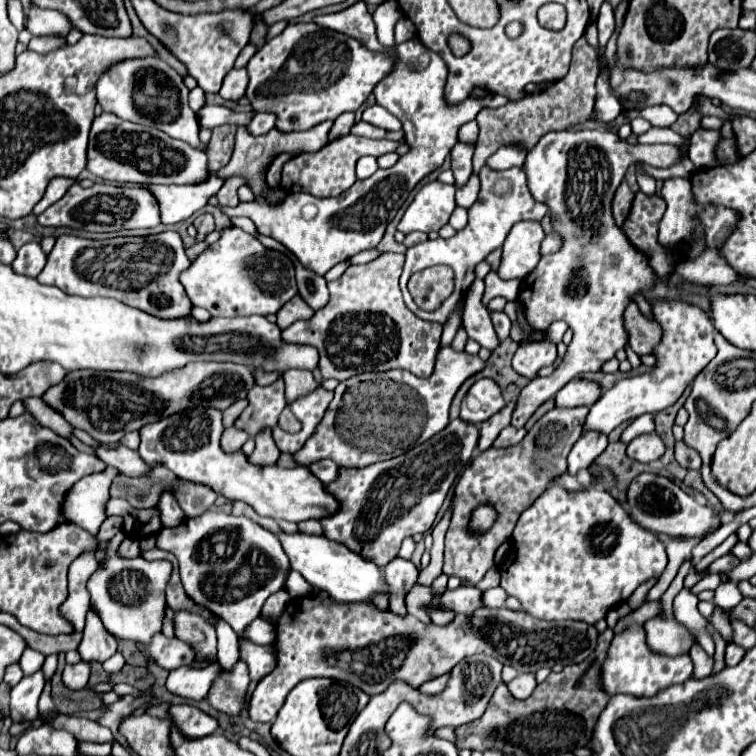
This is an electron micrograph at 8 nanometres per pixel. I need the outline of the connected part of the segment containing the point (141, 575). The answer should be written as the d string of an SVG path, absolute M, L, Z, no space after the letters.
M112 537L110 541L102 541L96 551L104 551L104 557L100 561L100 567L92 573L92 577L86 583L86 589L90 593L90 609L102 619L104 627L120 639L130 639L130 641L140 641L148 645L154 633L162 629L162 617L164 617L164 589L172 571L172 565L168 561L146 561L142 557L136 559L124 559L118 555L118 545L120 539Z

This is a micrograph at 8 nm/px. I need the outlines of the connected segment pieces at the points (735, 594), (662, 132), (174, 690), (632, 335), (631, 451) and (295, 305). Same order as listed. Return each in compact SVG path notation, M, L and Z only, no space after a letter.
M722 583L718 589L715 590L714 603L715 605L730 611L732 607L736 607L743 596L738 589L736 583Z
M652 127L650 131L646 131L644 135L640 135L640 137L638 137L638 143L642 143L642 145L666 143L666 145L682 147L686 141L684 141L684 137L680 137L680 135L678 135L678 133L674 133L672 129L658 129L658 127Z
M214 663L206 669L192 669L192 667L180 667L180 669L174 669L170 675L168 675L168 681L166 681L166 689L172 693L172 695L178 695L178 697L184 697L184 699L190 699L190 701L200 701L206 697L214 677L220 673L220 665Z
M640 311L624 313L624 329L628 333L628 343L638 355L650 355L652 345L660 339L660 325L648 321Z
M656 433L634 437L628 443L628 457L636 459L640 463L656 461L656 459L662 457L662 453L664 453L664 445L662 445L662 439Z
M300 295L292 297L292 301L288 301L278 313L276 313L278 321L276 325L280 329L290 327L296 321L308 321L312 317L312 309L308 309L308 305L304 305L304 301L300 301Z

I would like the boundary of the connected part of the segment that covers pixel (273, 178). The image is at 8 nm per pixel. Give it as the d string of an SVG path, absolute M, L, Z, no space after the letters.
M298 151L295 153L282 153L278 157L276 157L267 171L267 183L273 188L279 187L282 165L293 157L302 153L303 151Z

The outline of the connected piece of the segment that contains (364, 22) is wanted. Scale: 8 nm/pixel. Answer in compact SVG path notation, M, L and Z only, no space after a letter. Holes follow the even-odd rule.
M360 1L340 13L332 15L320 15L314 17L314 23L344 35L350 35L358 41L362 41L368 49L388 53L394 60L394 73L388 75L386 81L380 81L376 85L374 95L376 103L388 109L392 115L396 115L402 123L402 131L406 133L406 145L410 151L398 159L398 163L386 171L378 169L370 179L356 181L348 193L342 193L340 197L308 197L300 193L292 193L284 199L280 205L268 205L260 201L252 203L238 203L236 207L223 207L219 204L217 196L212 196L208 203L219 208L222 213L230 217L248 217L254 221L256 231L260 235L268 235L276 241L280 241L286 249L290 249L298 261L312 269L318 275L324 275L328 269L332 269L340 261L348 261L352 255L372 249L380 243L386 225L394 219L396 211L402 207L402 203L408 199L410 191L416 187L416 183L426 177L428 173L442 167L446 155L456 145L456 133L460 125L472 121L478 111L482 109L494 109L508 103L506 97L482 97L482 99L466 99L462 103L448 103L444 99L444 77L448 75L448 69L444 69L444 61L440 55L432 53L430 49L424 49L418 39L412 39L396 45L394 51L382 47L376 39L376 25L372 21L372 15L366 9L366 3ZM304 205L316 205L316 215L312 219L302 217Z

